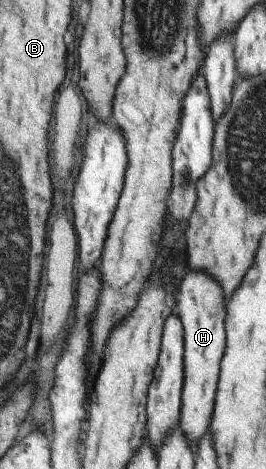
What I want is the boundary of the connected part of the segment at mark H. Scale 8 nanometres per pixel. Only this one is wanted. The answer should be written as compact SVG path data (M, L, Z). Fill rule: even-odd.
M187 272L178 286L174 313L183 329L183 382L178 426L192 451L209 429L216 393L218 363L224 349L224 299L220 287L208 274Z

